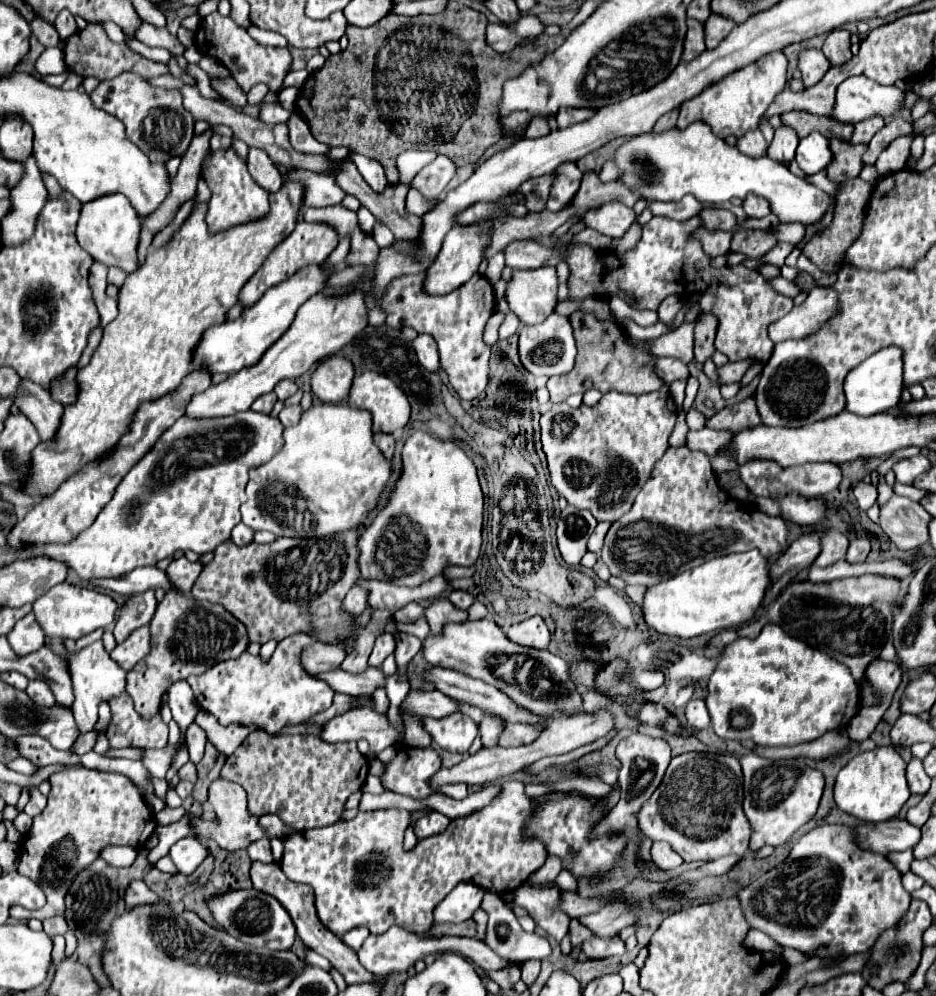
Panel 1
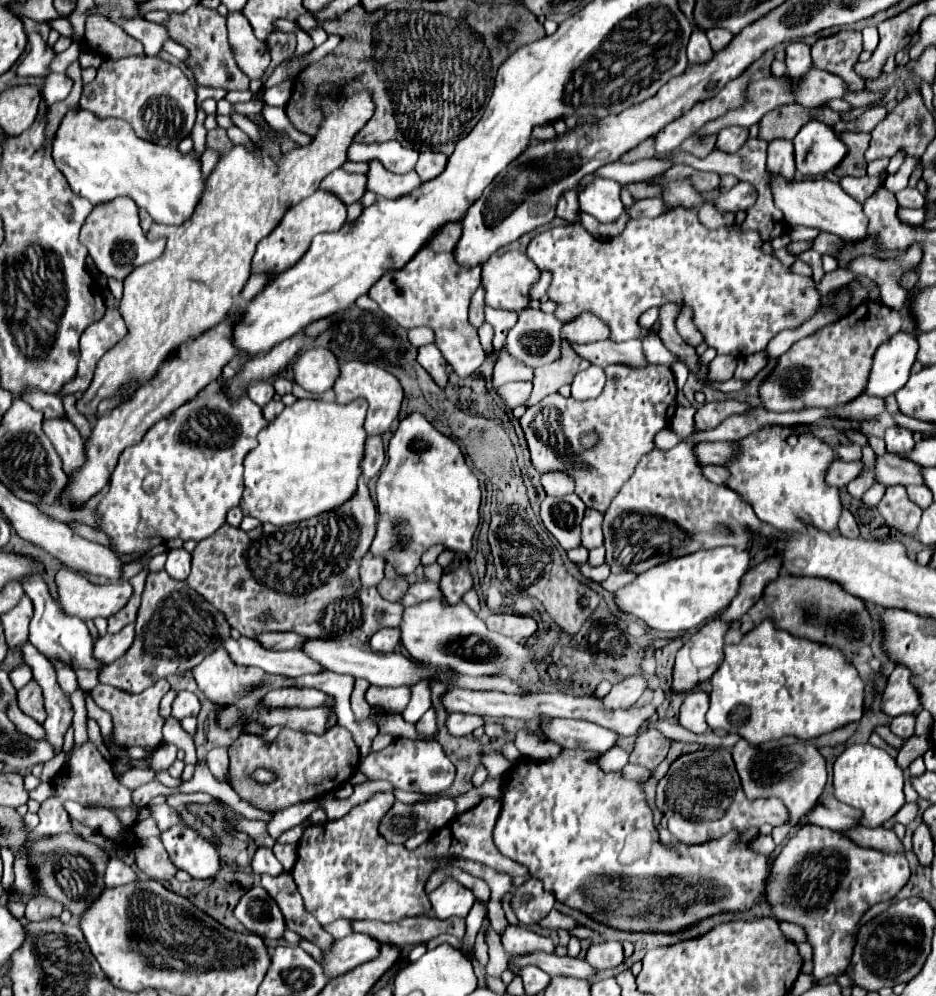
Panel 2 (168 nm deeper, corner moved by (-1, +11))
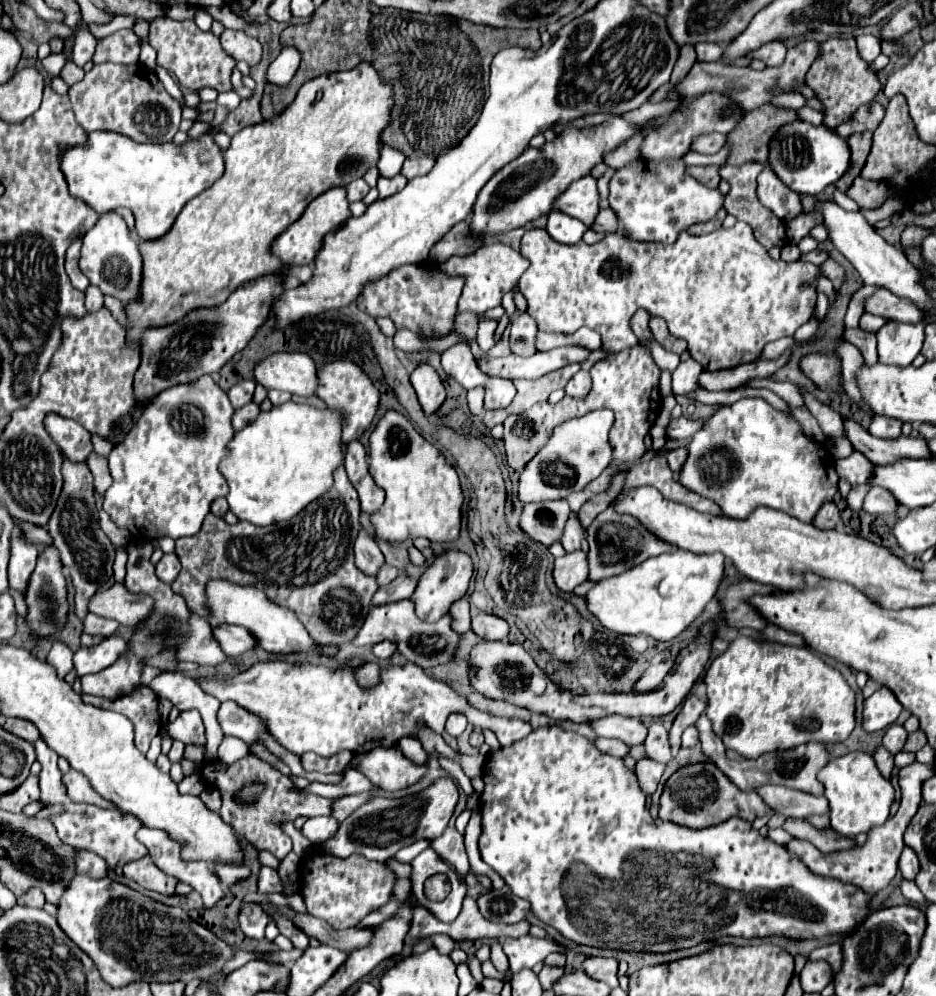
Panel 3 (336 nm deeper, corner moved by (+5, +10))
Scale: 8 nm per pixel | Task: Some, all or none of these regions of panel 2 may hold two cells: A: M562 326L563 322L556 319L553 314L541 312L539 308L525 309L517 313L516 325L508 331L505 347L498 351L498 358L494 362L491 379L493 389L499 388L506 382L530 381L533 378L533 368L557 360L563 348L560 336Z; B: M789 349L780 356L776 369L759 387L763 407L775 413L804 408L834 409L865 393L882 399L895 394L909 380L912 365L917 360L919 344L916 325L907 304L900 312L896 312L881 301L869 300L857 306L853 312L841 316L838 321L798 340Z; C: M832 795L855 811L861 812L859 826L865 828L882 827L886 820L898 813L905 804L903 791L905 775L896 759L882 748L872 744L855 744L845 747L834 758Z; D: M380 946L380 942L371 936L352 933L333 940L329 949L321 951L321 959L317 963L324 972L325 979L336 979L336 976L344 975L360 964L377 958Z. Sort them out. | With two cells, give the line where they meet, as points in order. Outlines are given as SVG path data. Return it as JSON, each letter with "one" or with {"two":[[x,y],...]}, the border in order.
{"A":{"two":[[506,346],[513,356],[527,363],[532,368]]},"B":{"two":[[915,333],[906,330],[896,331],[875,351],[871,370],[864,388],[865,392]]},"C":"one","D":"one"}

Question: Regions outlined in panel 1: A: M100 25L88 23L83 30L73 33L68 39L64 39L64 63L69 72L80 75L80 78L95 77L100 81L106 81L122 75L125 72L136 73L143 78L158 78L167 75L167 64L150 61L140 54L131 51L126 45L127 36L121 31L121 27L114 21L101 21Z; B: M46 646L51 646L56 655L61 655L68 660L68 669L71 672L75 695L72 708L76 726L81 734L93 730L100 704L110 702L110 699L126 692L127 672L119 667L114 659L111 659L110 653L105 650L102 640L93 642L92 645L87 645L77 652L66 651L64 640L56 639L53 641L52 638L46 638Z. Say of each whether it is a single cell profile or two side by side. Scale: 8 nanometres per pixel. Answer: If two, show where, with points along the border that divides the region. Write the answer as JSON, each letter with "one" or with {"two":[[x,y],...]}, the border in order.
{"A":{"two":[[100,24],[112,40],[125,44]]},"B":"one"}

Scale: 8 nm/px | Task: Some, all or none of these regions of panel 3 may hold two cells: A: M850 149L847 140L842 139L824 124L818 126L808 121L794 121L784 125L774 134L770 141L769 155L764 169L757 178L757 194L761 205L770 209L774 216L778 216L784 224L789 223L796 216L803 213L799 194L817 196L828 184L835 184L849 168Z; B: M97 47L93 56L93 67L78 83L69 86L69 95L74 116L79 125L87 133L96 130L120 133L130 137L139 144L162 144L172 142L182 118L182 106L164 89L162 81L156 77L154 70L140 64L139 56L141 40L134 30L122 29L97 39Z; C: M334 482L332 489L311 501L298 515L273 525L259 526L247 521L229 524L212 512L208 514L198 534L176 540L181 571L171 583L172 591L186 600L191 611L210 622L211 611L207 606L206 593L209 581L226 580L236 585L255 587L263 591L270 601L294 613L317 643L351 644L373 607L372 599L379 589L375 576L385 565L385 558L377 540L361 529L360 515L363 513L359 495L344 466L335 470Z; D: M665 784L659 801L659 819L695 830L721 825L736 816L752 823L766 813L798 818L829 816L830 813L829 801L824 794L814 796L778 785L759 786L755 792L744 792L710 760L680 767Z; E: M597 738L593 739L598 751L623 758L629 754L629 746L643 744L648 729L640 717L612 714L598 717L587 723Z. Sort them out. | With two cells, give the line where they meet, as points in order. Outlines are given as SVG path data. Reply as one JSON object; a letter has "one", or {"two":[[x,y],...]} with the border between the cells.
{"A":{"two":[[768,161],[775,174],[795,192],[799,193]]},"B":{"two":[[138,62],[124,64],[106,61],[94,64]]},"C":{"two":[[361,529],[353,543],[354,564],[365,574],[374,576]]},"D":{"two":[[756,790],[768,804],[781,815]]},"E":{"two":[[597,737],[615,737],[629,745]]}}

